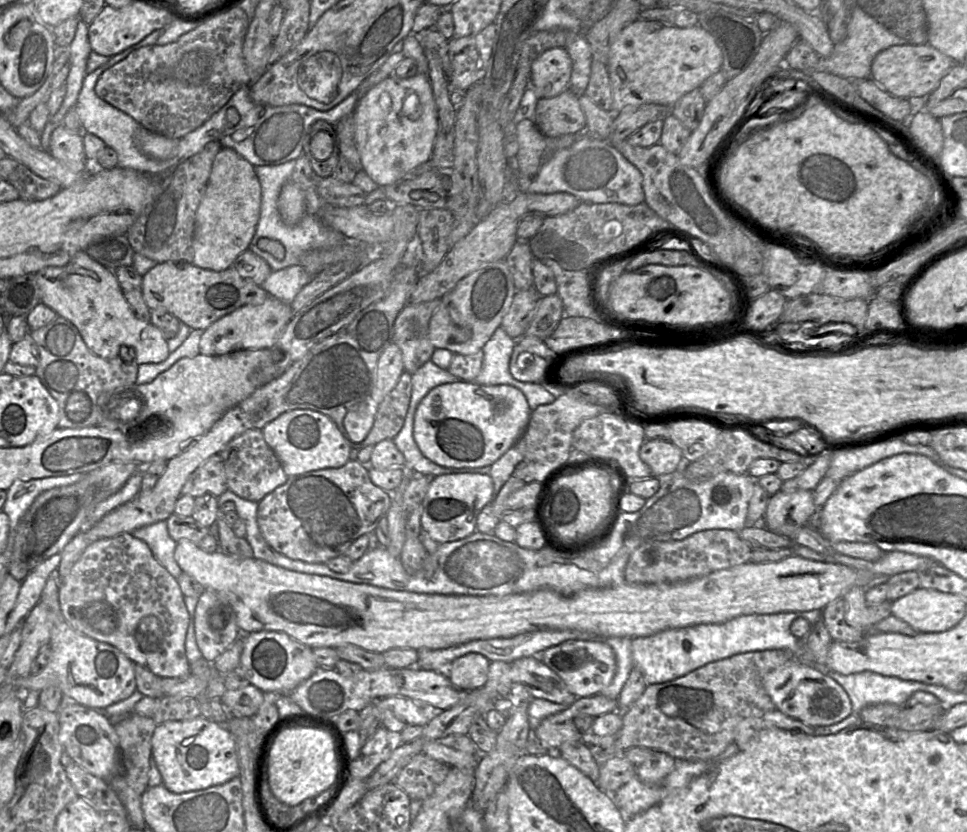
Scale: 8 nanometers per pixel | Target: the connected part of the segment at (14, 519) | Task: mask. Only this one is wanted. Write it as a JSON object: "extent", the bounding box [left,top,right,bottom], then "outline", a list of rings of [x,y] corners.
{"extent":[3,473,84,535],"outline":[[[77,473],[68,476],[44,477],[14,482],[7,489],[7,498],[3,507],[3,511],[9,518],[9,535],[39,494],[55,487],[74,484],[81,480],[83,476],[84,474]]]}

